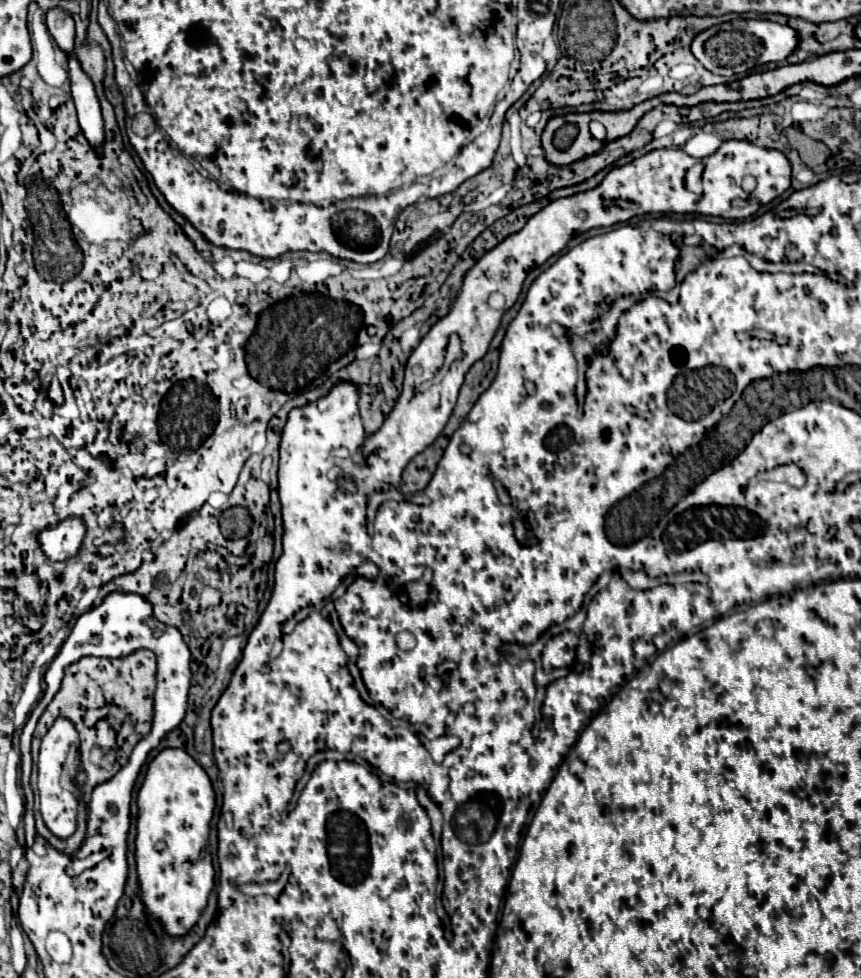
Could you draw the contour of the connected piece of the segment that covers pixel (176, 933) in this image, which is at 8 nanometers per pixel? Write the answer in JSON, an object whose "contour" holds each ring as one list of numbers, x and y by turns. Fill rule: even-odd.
{"contour":[[163,749,155,759,151,759,145,781,137,793,137,837,147,839,141,843,153,845,153,855,145,855,143,869,137,869,137,881,141,889,141,897,145,903,147,913,157,919,165,933,171,933,171,937,185,937,191,927,201,917,203,909,207,907,207,897,213,889,213,865,209,857,209,823,215,809,215,793,211,787,211,781,207,773,201,769,195,759,183,751,183,749],[165,841,165,851,155,851,155,843]]}

